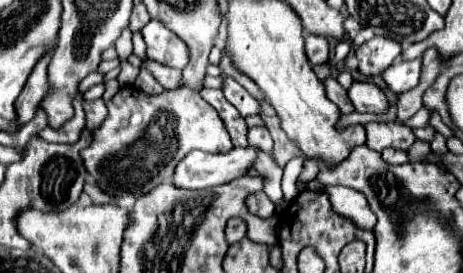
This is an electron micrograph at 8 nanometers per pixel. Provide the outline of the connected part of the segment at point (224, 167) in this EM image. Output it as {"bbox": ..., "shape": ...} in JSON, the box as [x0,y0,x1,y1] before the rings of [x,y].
{"bbox":[174,146,258,190],"shape":[[[256,146],[232,148],[226,154],[206,154],[194,150],[180,160],[174,174],[174,184],[178,188],[200,190],[232,182],[234,178],[246,176],[256,156],[258,156]]]}

